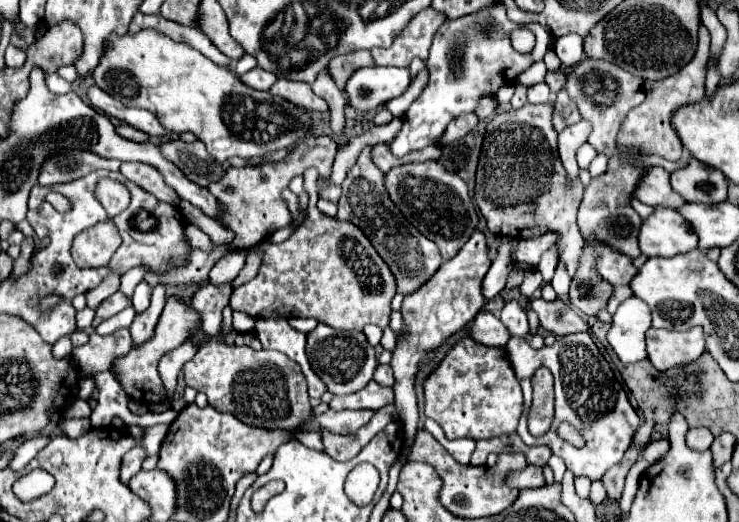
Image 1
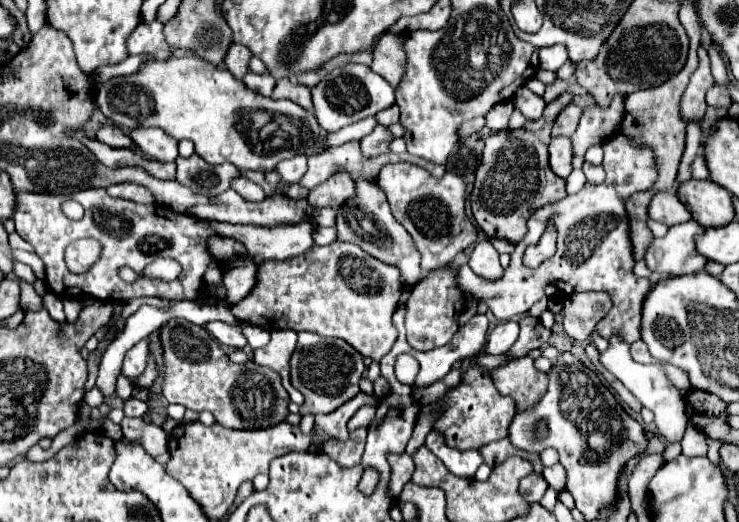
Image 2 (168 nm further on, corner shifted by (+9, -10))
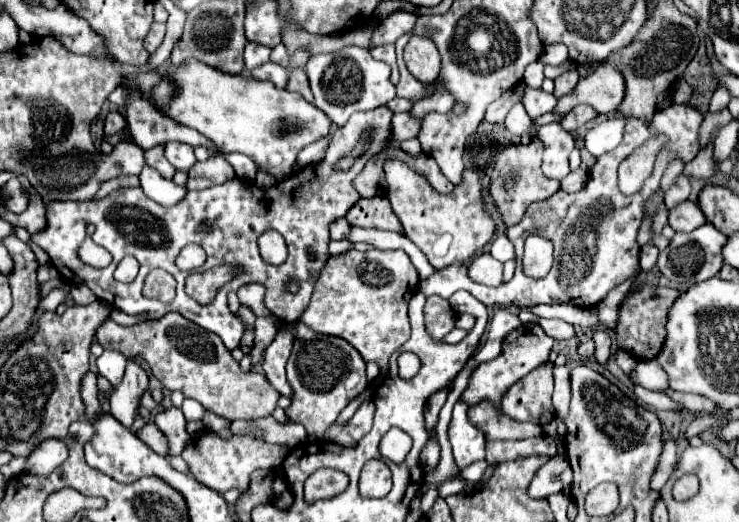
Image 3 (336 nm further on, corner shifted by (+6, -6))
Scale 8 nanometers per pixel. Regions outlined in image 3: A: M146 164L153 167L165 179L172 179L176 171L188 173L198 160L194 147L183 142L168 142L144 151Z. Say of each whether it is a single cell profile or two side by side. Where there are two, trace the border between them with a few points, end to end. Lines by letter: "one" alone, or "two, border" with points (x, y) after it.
A: two, border (165, 144), (163, 154), (176, 170)

